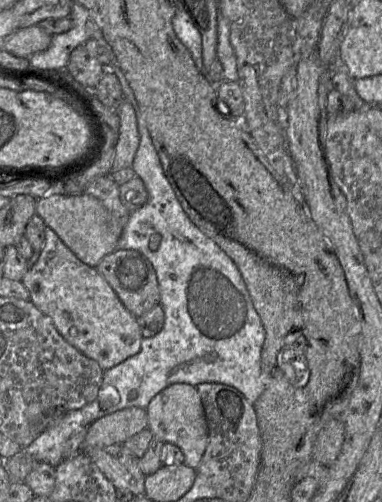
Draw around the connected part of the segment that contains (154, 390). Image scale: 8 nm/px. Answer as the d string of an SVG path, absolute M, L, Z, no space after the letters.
M140 107L136 115L140 143L131 168L143 181L148 192L148 200L141 208L130 213L117 243L117 249L136 250L153 265L160 292L159 304L164 311L164 325L154 337L142 339L139 353L104 372L98 396L93 402L80 409L64 412L57 422L47 427L31 445L22 450L37 462L46 463L53 468L63 461L66 444L74 434L113 412L130 407L147 409L154 396L172 384L183 383L194 387L202 383L228 385L242 393L252 405L263 392L261 350L265 332L244 280L235 263L192 223L182 209L164 175Z

